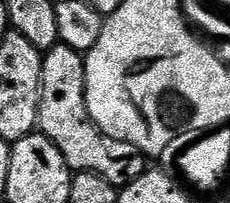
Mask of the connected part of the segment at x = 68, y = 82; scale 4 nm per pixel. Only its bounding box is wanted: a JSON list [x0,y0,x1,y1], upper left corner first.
[38,43,146,187]

